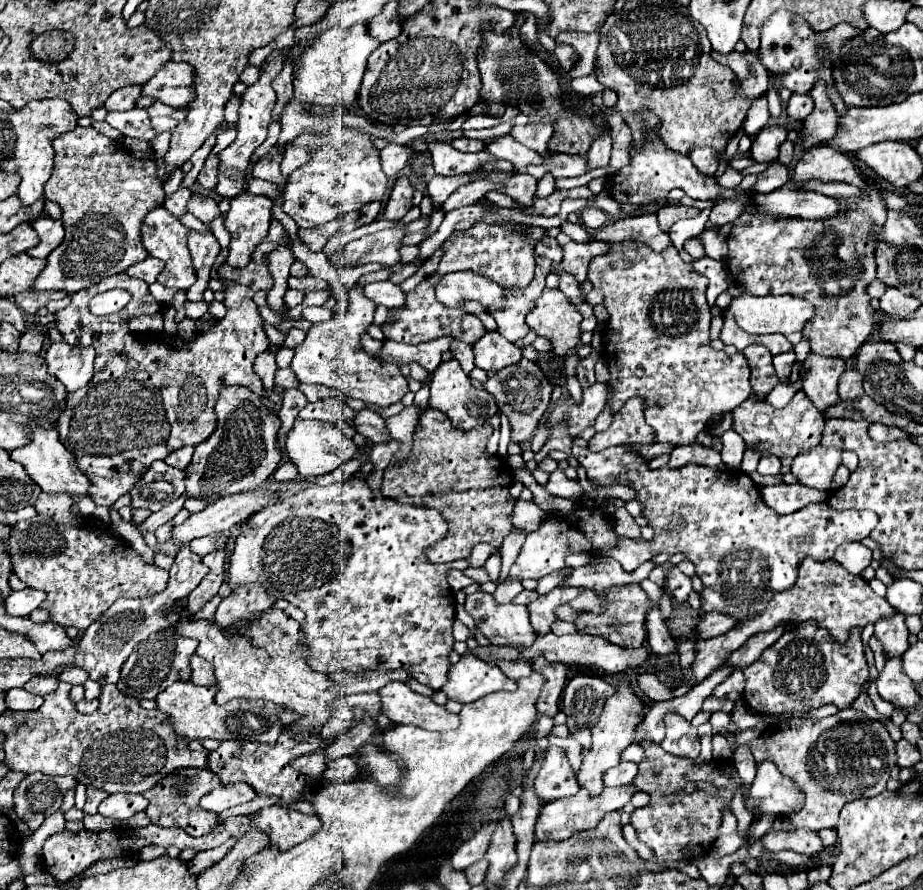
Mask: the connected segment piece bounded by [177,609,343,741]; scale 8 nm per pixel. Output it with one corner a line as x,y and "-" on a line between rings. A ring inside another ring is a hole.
269,609
257,623
253,623
249,629
243,629
243,637
237,635
235,639
227,639
223,637
221,633
221,627
211,623
211,621
181,621
179,627
177,627
177,633
183,635
183,637
193,637
199,641
199,647
197,647
197,655
211,661
213,665
213,673
215,673
215,679
217,679
217,695
215,695
215,703
223,705
231,699
261,699
261,701
271,701
275,705
279,705
281,709
285,711
291,711
291,713
299,713
301,719
285,725
287,731
291,731
293,735
297,735
295,739
297,741
303,741
305,735
315,735
323,729
323,725
331,719
333,715
333,705
335,705
335,699
339,695
343,695
341,691
341,685
337,685
333,679
329,679
325,673
317,673
313,671
305,657
307,657
307,645
301,643
303,639
303,633
299,629
299,623
289,619
283,611
279,609

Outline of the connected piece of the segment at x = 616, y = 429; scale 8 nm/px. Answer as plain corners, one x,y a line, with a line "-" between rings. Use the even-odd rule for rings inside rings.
631,399
627,405
613,417
613,423
607,431
595,433
595,437
589,441
591,451
603,451
613,445
625,445
625,443
651,443
653,431
643,419
643,401

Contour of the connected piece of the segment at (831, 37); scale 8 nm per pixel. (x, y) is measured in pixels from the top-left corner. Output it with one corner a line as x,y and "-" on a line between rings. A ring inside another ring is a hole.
781,9
775,11
761,29
759,59
771,73
783,73
783,87
787,87
793,93
809,95
815,83
823,81
827,85
827,93
831,93
831,103
835,105
835,111
847,113
847,105
843,103
833,83
833,63
835,55
839,55
839,49
863,33
865,29
855,29
853,25
837,25
835,29
827,29
827,33
815,33
803,17
797,17
791,11

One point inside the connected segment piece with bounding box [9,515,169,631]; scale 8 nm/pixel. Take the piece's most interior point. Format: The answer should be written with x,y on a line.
47,556

